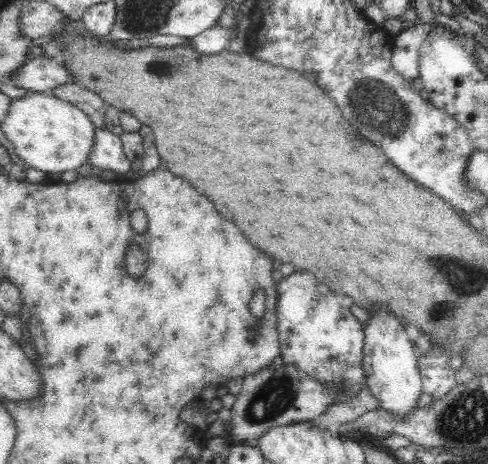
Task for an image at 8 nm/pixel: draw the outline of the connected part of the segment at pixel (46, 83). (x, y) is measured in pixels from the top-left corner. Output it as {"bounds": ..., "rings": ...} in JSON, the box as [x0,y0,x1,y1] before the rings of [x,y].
{"bounds":[10,57,71,94],"rings":[[[59,57],[34,58],[10,74],[12,84],[28,93],[49,94],[53,88],[71,82],[70,73]]]}

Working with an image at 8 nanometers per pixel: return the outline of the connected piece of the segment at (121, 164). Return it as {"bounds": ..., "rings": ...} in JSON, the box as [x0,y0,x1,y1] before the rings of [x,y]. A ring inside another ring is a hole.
{"bounds":[86,128,131,177],"rings":[[[95,128],[92,148],[86,163],[96,167],[102,173],[109,172],[113,177],[115,174],[120,174],[122,177],[131,170],[131,162],[124,157],[122,151],[120,137],[106,128]]]}

